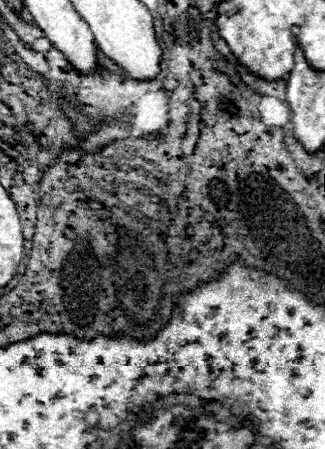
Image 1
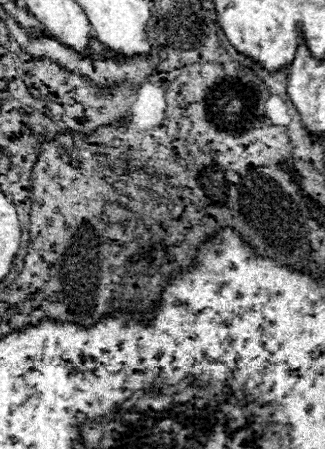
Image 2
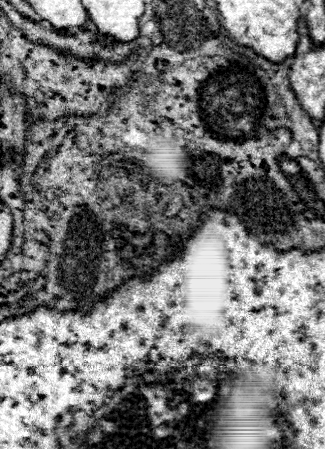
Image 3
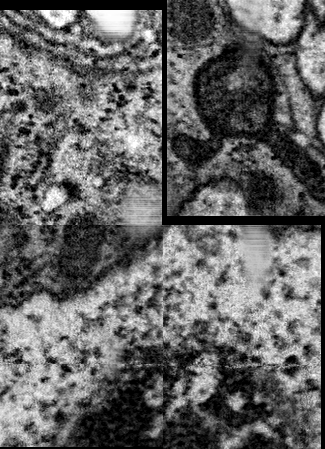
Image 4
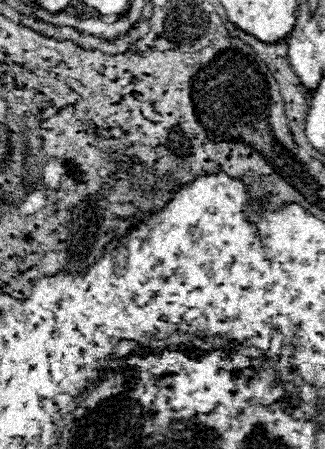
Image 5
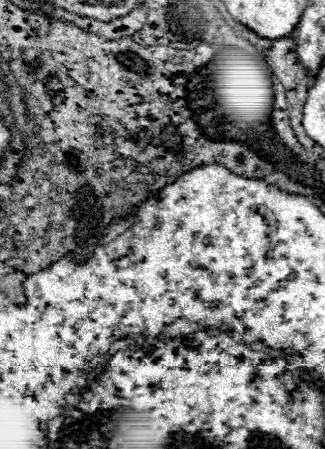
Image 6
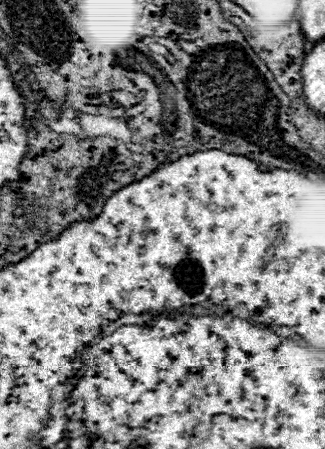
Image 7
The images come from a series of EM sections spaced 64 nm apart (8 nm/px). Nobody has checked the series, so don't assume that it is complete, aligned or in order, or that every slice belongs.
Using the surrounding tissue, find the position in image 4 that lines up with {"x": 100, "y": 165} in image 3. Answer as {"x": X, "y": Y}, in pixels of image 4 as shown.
{"x": 99, "y": 174}

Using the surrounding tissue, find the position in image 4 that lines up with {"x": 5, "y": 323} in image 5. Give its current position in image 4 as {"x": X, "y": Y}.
{"x": 2, "y": 325}

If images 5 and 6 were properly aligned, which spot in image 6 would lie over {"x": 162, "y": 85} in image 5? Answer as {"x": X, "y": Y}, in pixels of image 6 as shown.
{"x": 160, "y": 86}

